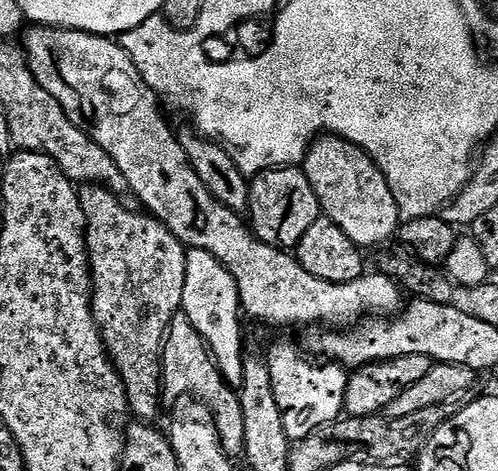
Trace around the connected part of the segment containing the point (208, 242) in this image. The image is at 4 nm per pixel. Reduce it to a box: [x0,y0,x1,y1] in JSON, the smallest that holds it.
[22,25,402,329]

